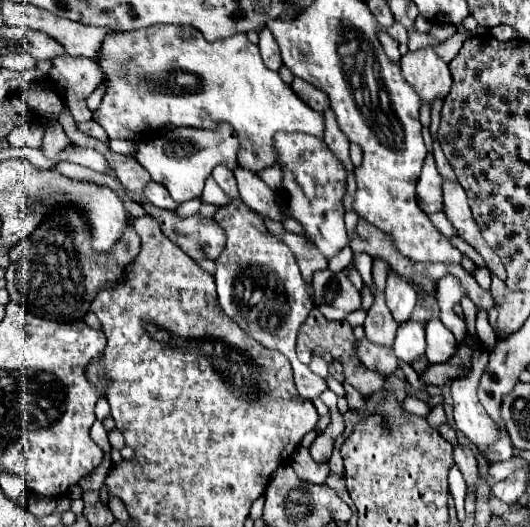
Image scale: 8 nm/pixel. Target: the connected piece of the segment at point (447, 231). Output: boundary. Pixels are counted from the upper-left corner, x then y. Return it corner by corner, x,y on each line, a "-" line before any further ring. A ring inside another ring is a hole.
438,211
438,213
430,213
428,217
430,217
430,221
434,223
434,227
436,227
442,235
446,235
446,237
456,235
456,229
452,227
452,223
446,219
446,215
444,215
442,211

